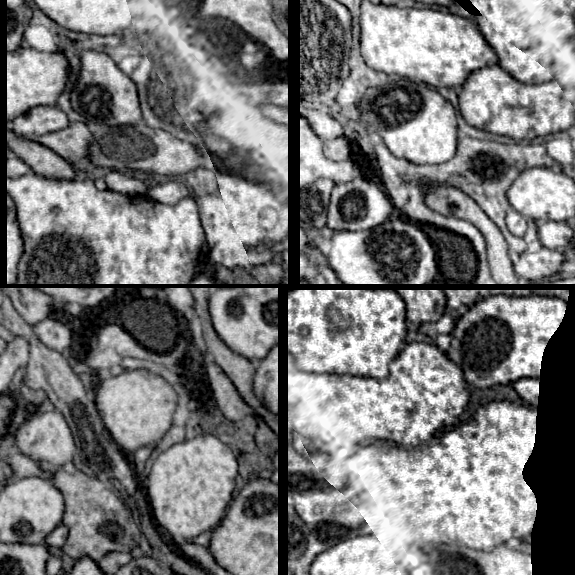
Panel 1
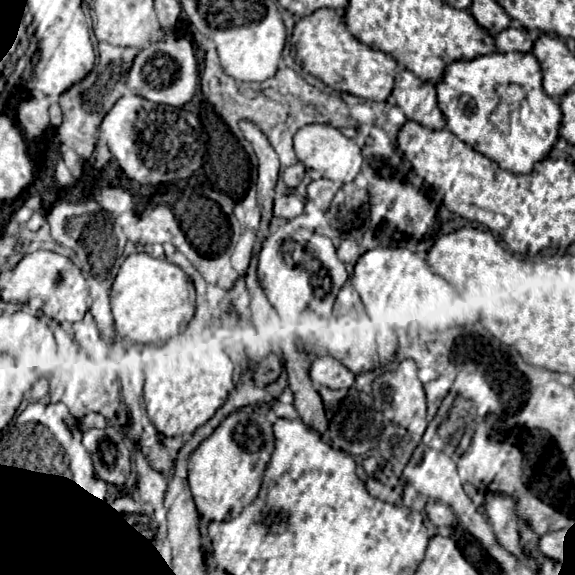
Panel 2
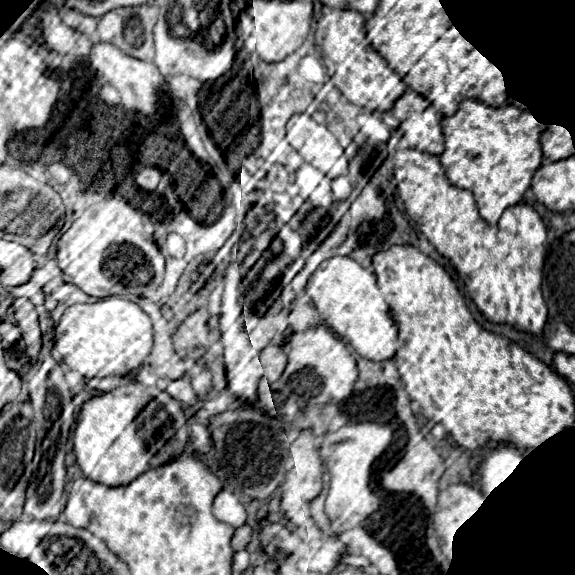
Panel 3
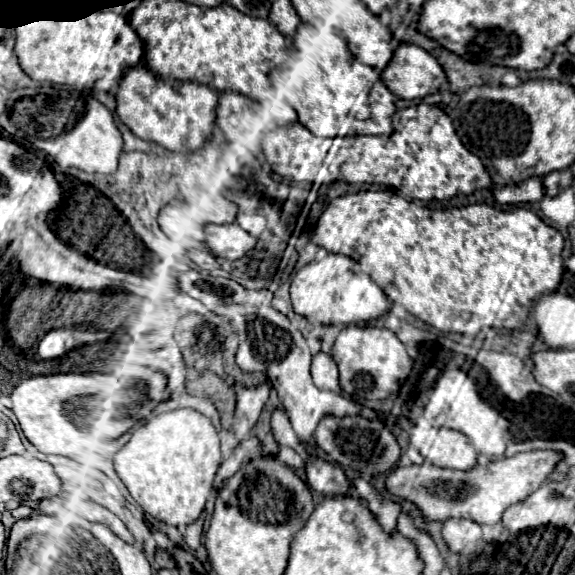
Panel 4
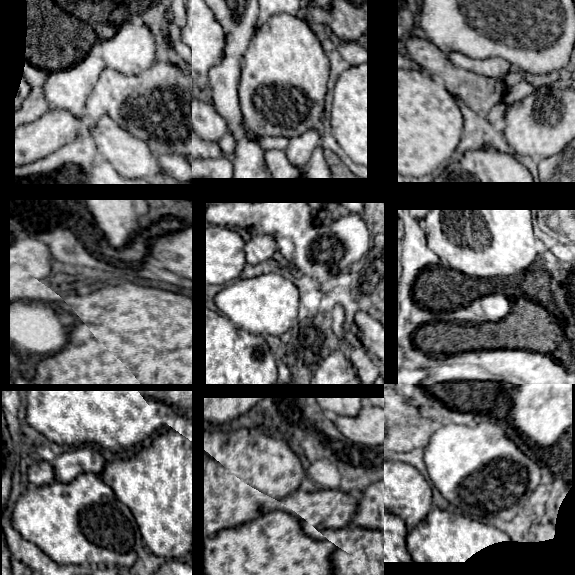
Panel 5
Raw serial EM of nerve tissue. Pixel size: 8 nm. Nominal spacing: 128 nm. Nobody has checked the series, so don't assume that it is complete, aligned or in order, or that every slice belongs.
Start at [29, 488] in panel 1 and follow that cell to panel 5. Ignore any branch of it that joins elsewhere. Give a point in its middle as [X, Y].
[544, 123]

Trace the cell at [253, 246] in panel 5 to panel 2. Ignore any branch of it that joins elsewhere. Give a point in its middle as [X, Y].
[326, 372]

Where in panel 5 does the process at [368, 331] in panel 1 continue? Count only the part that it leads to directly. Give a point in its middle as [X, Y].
[257, 563]

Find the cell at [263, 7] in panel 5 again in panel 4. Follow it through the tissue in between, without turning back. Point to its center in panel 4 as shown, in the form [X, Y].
[340, 556]

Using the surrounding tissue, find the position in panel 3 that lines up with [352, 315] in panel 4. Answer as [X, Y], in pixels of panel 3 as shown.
[345, 331]

